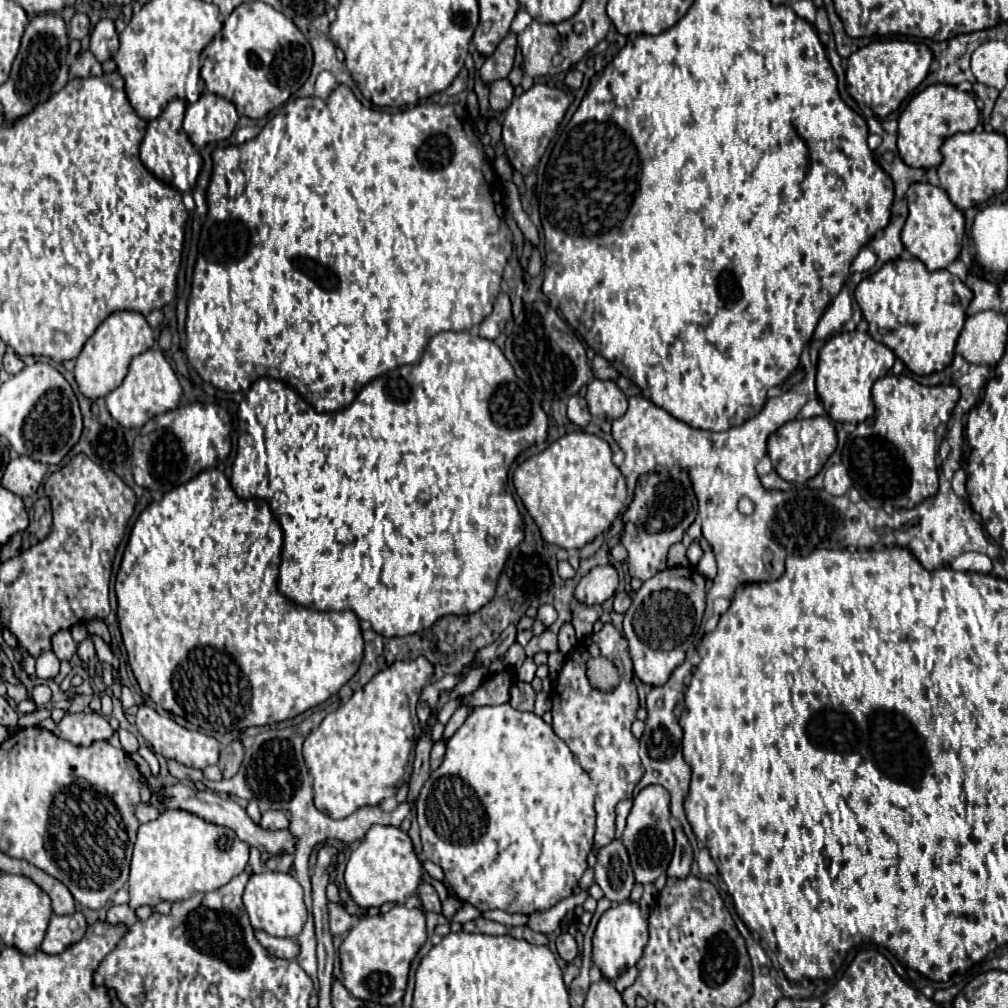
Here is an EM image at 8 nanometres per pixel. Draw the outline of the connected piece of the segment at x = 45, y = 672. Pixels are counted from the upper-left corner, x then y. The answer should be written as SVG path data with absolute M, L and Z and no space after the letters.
M53 651L39 655L37 659L37 677L39 679L55 679L59 675L59 659Z

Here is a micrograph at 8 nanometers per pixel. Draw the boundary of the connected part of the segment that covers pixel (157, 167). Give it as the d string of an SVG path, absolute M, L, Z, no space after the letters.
M173 99L167 103L167 107L161 111L157 119L151 119L147 123L147 133L141 143L141 161L143 165L161 181L173 185L181 193L191 191L194 188L201 171L203 160L196 151L187 133L183 131L183 115L185 115L187 103L183 99Z

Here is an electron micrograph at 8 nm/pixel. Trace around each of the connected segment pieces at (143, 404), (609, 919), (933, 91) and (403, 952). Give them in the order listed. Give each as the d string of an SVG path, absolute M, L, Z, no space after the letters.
M149 349L131 361L129 373L123 379L123 383L117 389L113 389L109 395L105 395L105 405L111 413L111 417L115 421L123 423L123 427L139 429L139 427L143 427L143 423L147 423L147 419L161 415L163 411L175 409L179 405L181 393L183 393L183 389L179 385L179 379L175 375L175 371L171 369L171 365L167 363L163 351Z
M627 901L617 907L611 907L599 919L595 935L593 935L593 965L599 967L601 975L607 981L615 981L619 975L623 975L625 969L633 967L641 959L647 939L649 939L647 937L647 919L641 913L639 905L633 905L631 901Z
M935 83L929 85L927 89L919 91L903 109L899 115L899 137L897 137L897 147L901 159L909 167L923 167L931 169L937 167L939 161L939 149L943 141L959 131L967 133L973 131L979 123L979 109L975 105L975 99L967 91L959 91L953 85L943 85Z
M395 905L389 913L359 917L339 947L345 989L355 999L381 1005L399 1003L405 995L411 961L425 939L425 915L421 909L405 909L403 905Z

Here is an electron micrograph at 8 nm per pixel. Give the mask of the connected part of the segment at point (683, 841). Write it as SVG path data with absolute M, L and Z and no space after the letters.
M679 825L675 827L675 851L667 869L667 877L685 879L691 871L691 863L693 863L693 851L691 851L689 839L683 833L683 827Z

